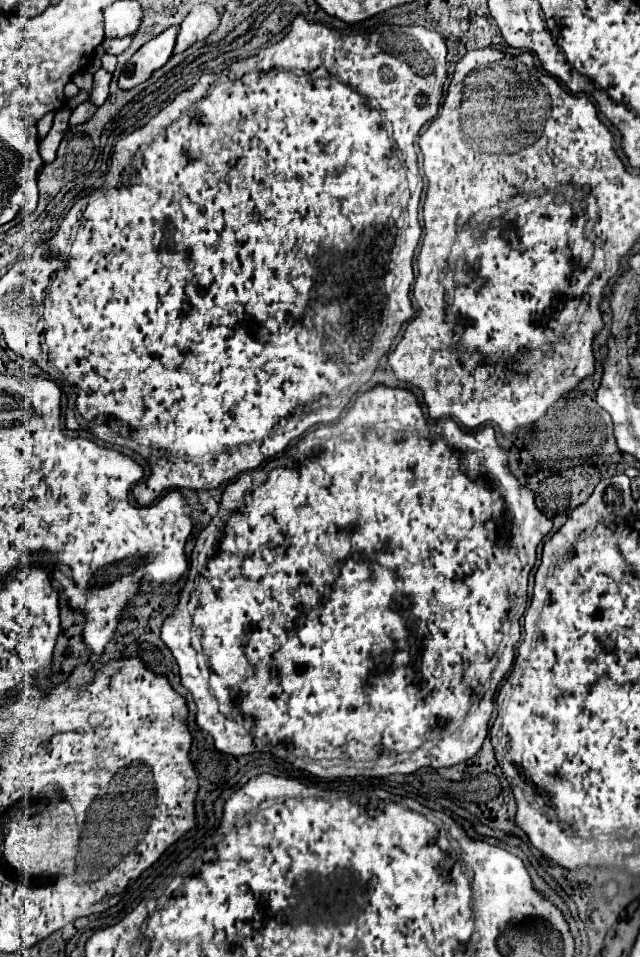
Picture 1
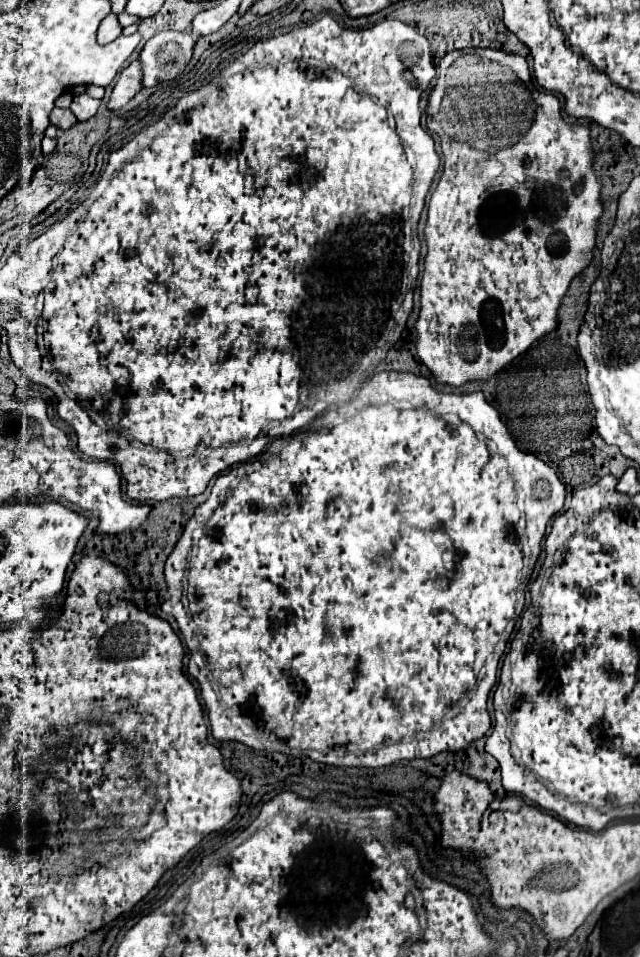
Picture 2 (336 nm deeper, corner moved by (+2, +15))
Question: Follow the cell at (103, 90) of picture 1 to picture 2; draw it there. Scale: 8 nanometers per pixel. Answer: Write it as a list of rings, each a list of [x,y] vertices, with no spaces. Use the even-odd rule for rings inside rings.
[[[83,93],[83,95],[75,95],[73,97],[73,103],[71,103],[69,109],[77,117],[77,121],[87,121],[87,119],[91,119],[97,113],[99,103],[101,101],[97,101],[97,99],[89,97],[87,93]]]

